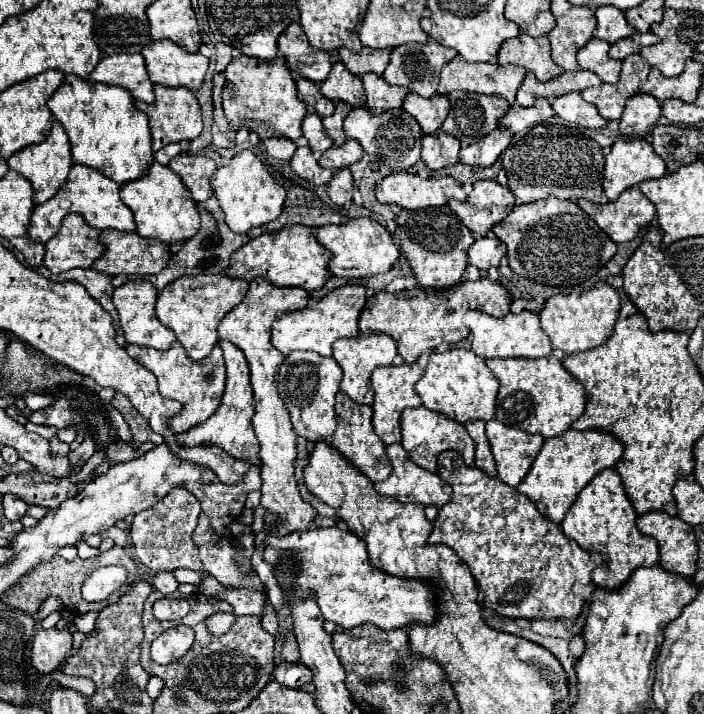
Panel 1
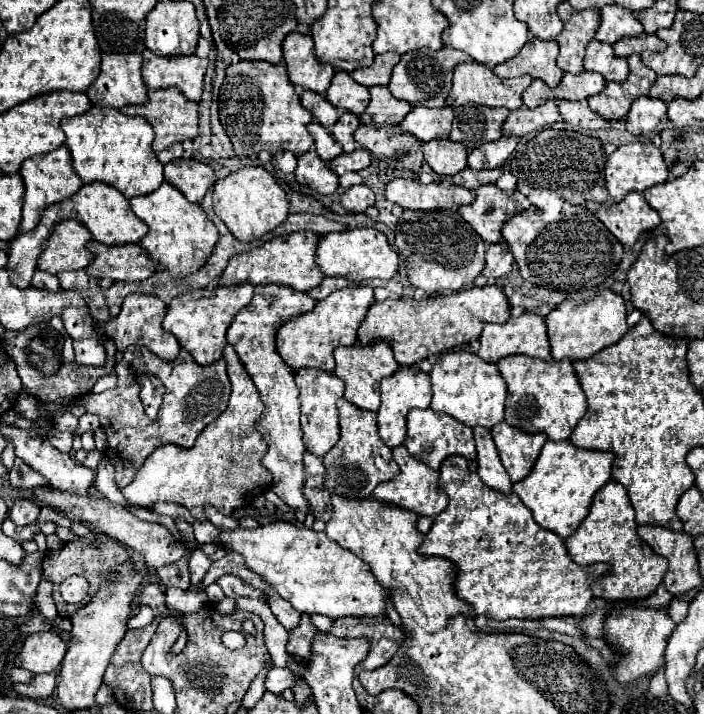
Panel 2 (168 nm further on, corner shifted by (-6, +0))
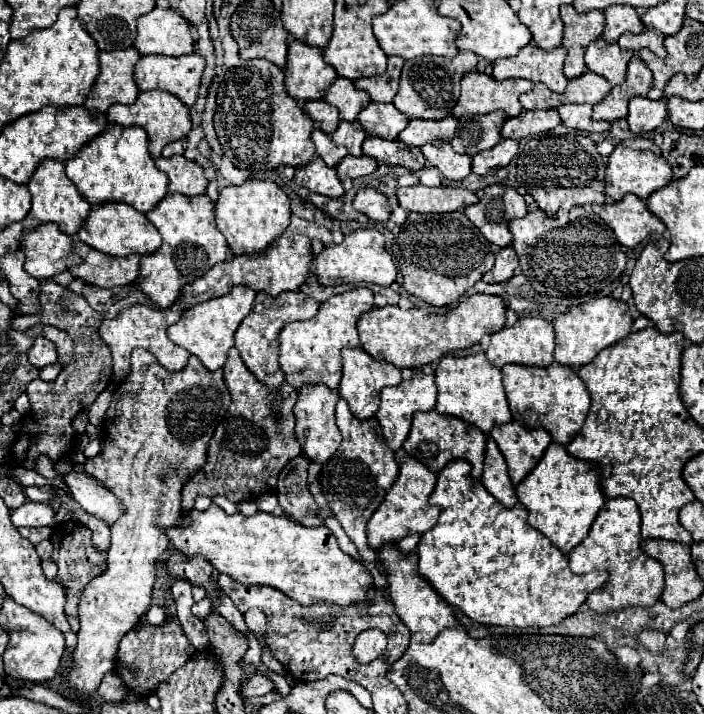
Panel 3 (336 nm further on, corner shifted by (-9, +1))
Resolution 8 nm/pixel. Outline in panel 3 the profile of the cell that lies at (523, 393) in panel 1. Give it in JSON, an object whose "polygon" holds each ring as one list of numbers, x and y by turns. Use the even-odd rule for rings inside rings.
{"polygon":[[506,364,502,368,502,380,514,420,516,418,530,428,540,426,548,430,554,442,562,446,568,446,570,440,574,440,574,436,580,432,590,408,590,394,572,368,562,364,552,364,546,368]]}

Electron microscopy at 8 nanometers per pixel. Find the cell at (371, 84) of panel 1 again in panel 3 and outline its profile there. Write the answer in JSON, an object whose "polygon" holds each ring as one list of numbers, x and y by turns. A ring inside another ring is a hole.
{"polygon":[[370,102,366,110,358,114,358,122,368,136,378,136,384,140,396,140,398,134,406,128,408,118,394,108,394,104]]}

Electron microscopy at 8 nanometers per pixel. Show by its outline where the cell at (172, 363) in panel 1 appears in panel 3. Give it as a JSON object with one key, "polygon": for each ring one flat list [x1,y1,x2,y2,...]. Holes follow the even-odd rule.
{"polygon":[[136,348,132,352,132,372,130,376,118,386,118,390,112,396,112,404,106,412,104,420,104,446,102,452,94,458,88,458,84,464,84,472,94,476,102,486,106,486,114,496,122,500,126,506,124,516,110,526,112,530,112,546,108,550,108,572,102,576,90,580,90,584,84,588,80,602,78,602,78,620,80,620,80,632,78,632,78,644,72,654,72,670,68,674,68,682,72,688,76,688,82,694,92,694,106,672,114,668,118,644,130,628,146,614,152,600,152,588,156,580,156,564,160,556,168,550,168,538,164,534,166,528,174,526,176,520,182,516,182,486,202,468,206,462,206,448,208,442,218,426,218,422,224,418,230,406,230,392,224,384,222,370,210,372,202,366,202,362,196,356,190,356,186,368,180,372,168,372,162,368,156,358]]}

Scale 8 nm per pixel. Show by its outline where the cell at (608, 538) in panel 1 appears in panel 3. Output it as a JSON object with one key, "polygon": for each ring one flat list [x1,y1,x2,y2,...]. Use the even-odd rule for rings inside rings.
{"polygon":[[632,498,606,500,588,536,570,552,568,562,570,570,578,575,595,569,606,570,610,574,608,582,602,588,590,592,586,598,586,606,598,614,616,612,628,606,652,606,660,600,664,590,662,564,640,550,640,512]]}

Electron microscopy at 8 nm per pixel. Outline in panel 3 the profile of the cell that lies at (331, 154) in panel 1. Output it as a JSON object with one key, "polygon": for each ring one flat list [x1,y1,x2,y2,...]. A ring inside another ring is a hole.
{"polygon":[[344,156,344,158,340,160,340,164,336,166,340,180,370,176,376,168,378,168,378,164,376,164,376,160,370,158,370,156,360,156,360,158,356,158,356,156]]}

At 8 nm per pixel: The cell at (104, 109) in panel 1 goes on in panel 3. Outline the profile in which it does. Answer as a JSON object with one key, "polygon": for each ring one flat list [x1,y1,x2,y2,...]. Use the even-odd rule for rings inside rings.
{"polygon":[[108,124,104,134,96,136,78,152,76,158,66,162,66,176,74,182,82,198,92,206,124,202,140,214,146,214,168,194,166,174,156,168,154,158,148,152,148,136,142,128]]}

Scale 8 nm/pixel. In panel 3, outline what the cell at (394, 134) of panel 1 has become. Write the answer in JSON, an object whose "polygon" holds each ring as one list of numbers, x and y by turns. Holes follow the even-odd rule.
{"polygon":[[366,138,362,144,362,150,366,156,376,158,376,162,380,164,396,164,396,166,404,166,408,170,420,170,426,160,422,156,422,152,418,148,414,148,414,152,410,150,410,146,402,144,400,140,382,140,382,138]]}

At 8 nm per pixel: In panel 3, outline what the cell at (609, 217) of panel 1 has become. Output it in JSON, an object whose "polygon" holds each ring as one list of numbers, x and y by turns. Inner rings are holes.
{"polygon":[[626,194,612,204,594,204,592,210,610,226,618,242,626,248,638,246,650,234,662,234,666,226,646,208,644,200,634,194]]}

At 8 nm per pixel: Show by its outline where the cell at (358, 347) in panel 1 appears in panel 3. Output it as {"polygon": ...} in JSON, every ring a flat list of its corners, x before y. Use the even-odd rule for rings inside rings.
{"polygon":[[344,348,342,350,342,382,340,382,340,396,348,402,352,414,358,420,368,420,376,414,380,406,380,392,386,386,396,386,402,382,400,370,388,362,378,362,370,354,366,354,362,348]]}

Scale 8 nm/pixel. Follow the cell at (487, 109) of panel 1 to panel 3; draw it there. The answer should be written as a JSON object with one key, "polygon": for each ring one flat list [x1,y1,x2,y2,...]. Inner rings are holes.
{"polygon":[[490,112,482,116,462,116,454,140,450,142,454,152,476,156,478,152,494,148,502,138,500,130,508,116,504,112]]}

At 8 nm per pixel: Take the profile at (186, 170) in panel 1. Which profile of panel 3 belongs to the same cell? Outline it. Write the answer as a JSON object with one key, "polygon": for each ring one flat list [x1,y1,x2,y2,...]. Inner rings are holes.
{"polygon":[[172,156,172,158,158,158,156,168,162,170,168,178,168,192,178,192,184,196,200,196,206,192,206,176,204,170,184,156]]}

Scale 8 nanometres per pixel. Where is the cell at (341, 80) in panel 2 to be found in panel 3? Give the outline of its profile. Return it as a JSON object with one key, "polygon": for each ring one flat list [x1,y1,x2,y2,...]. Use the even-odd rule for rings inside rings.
{"polygon":[[336,78,328,88,324,100,336,106,340,112,340,118,346,122,354,122,358,112,370,104,370,96,362,90,356,90,352,80,346,80,346,78]]}

